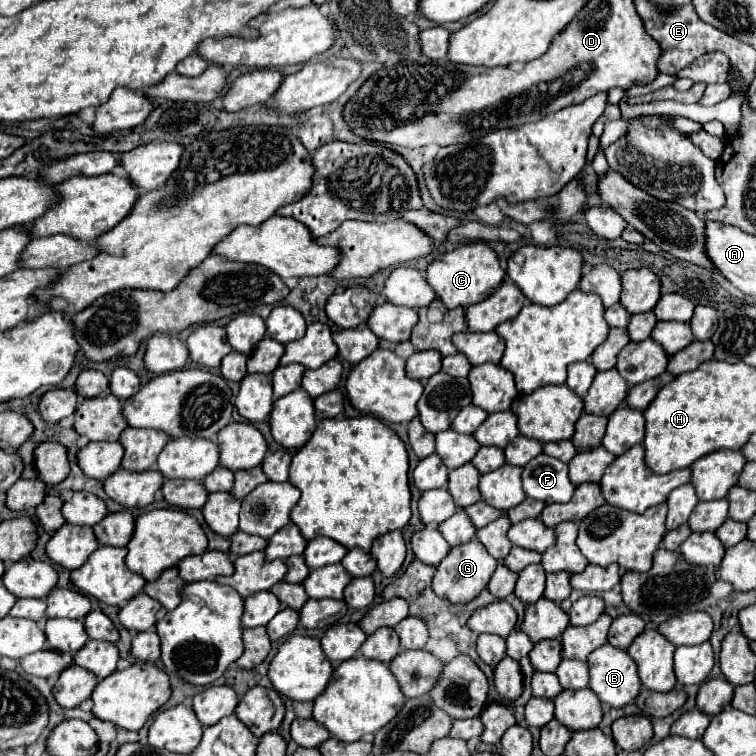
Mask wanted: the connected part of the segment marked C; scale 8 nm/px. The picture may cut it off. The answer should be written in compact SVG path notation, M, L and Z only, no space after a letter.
M470 243L462 245L454 251L444 253L442 257L434 259L426 269L426 281L434 289L436 297L444 303L446 309L456 307L470 307L488 295L492 295L504 281L504 269L500 267L500 261L496 253L486 243Z

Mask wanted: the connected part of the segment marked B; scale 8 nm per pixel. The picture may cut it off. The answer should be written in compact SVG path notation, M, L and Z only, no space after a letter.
M602 645L588 655L590 689L610 707L624 707L640 691L640 677L630 655L612 645Z

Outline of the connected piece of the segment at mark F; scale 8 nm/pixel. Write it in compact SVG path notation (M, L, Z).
M544 453L524 465L522 487L526 497L546 505L570 501L576 489L568 479L568 465Z

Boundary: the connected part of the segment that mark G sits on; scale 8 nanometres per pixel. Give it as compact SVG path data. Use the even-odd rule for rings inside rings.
M474 537L474 539L470 539L470 543L452 547L450 553L446 555L446 559L442 559L442 563L436 565L436 573L432 579L432 591L440 599L446 599L450 603L470 603L488 585L496 565L498 563L488 555L486 547Z

